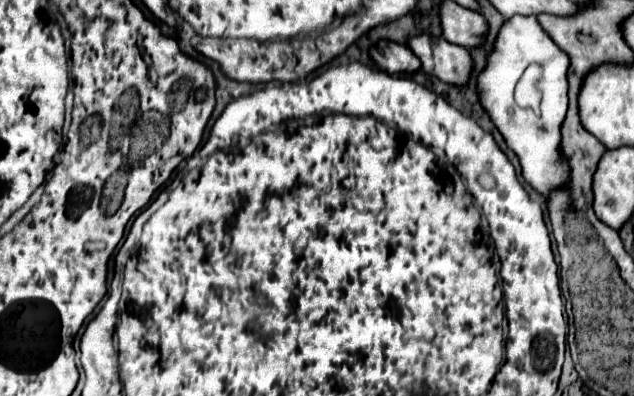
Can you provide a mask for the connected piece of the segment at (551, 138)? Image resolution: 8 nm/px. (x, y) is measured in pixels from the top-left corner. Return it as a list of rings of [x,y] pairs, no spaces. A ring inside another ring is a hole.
[[[514,16],[500,26],[494,48],[486,58],[484,70],[478,74],[478,84],[476,84],[480,104],[488,112],[490,120],[496,124],[500,134],[504,136],[508,148],[518,156],[522,166],[522,176],[544,198],[548,198],[550,190],[564,186],[568,182],[568,166],[562,164],[562,158],[558,154],[560,124],[568,108],[568,96],[566,96],[568,64],[570,64],[568,56],[544,32],[536,16]],[[530,64],[538,64],[542,68],[542,78],[538,80],[538,88],[542,94],[542,110],[538,112],[522,108],[514,100],[516,82]]]

